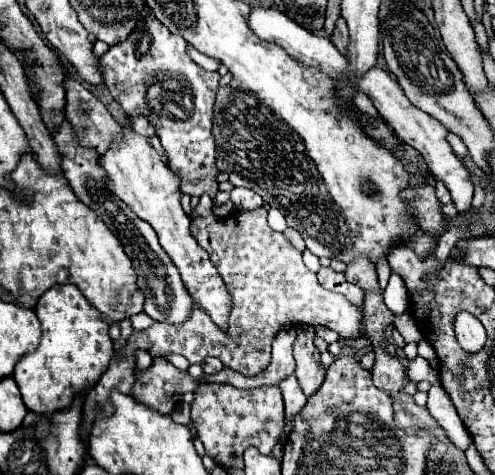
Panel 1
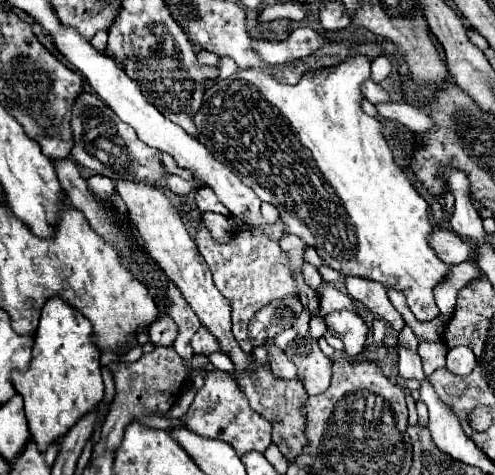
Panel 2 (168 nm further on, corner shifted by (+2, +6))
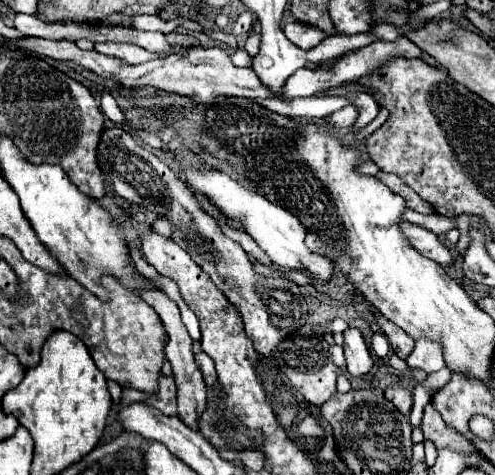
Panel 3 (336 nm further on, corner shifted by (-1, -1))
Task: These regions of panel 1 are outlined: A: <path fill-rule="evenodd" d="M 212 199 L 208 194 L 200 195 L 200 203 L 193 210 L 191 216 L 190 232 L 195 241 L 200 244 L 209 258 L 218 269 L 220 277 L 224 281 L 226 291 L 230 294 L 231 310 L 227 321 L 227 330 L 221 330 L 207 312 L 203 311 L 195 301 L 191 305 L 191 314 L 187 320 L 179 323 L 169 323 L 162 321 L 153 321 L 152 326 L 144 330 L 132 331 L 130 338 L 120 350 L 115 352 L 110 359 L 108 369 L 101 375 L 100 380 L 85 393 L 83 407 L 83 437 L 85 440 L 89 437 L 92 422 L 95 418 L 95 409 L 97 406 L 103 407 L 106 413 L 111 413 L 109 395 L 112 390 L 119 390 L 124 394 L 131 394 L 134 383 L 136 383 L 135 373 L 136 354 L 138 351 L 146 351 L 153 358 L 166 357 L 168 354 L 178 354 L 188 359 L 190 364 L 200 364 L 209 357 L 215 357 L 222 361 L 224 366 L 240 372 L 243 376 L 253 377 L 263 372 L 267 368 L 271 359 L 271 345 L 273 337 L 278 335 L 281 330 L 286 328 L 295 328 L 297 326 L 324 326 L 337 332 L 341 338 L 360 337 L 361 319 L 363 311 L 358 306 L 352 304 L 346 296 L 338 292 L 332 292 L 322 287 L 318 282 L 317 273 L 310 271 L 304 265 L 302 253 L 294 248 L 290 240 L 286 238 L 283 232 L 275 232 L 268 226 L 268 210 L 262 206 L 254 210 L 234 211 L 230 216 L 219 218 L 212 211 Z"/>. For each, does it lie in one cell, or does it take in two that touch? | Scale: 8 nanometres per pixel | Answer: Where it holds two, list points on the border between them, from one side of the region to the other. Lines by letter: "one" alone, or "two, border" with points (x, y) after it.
A: one

